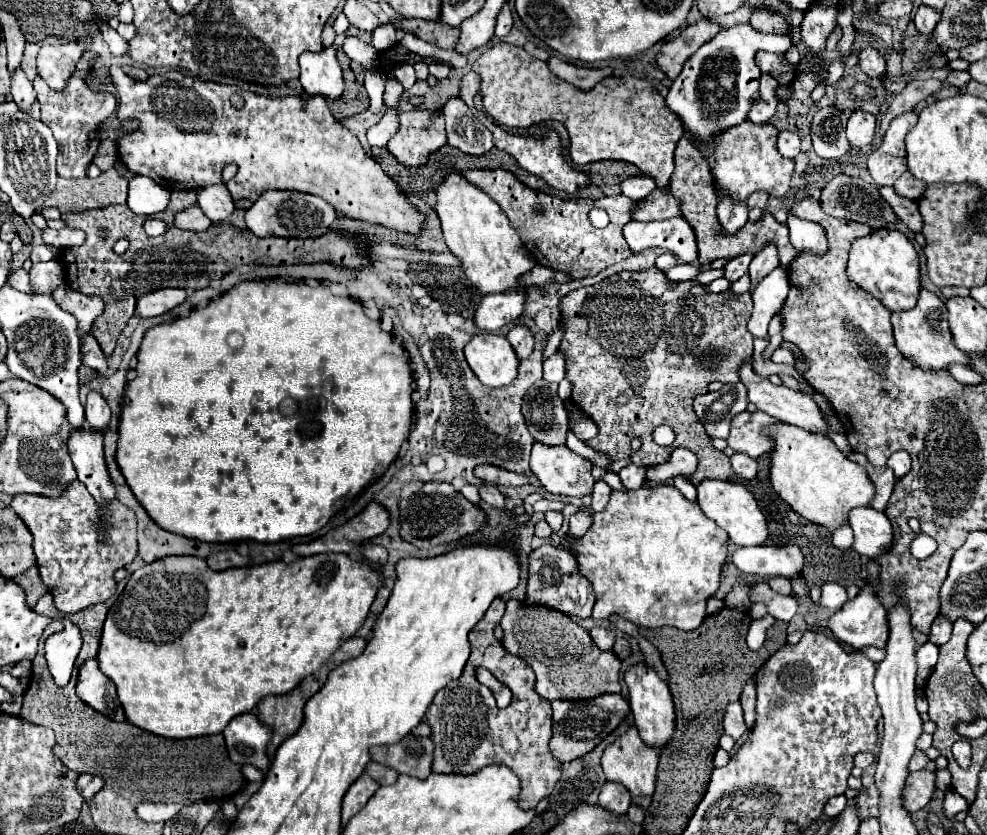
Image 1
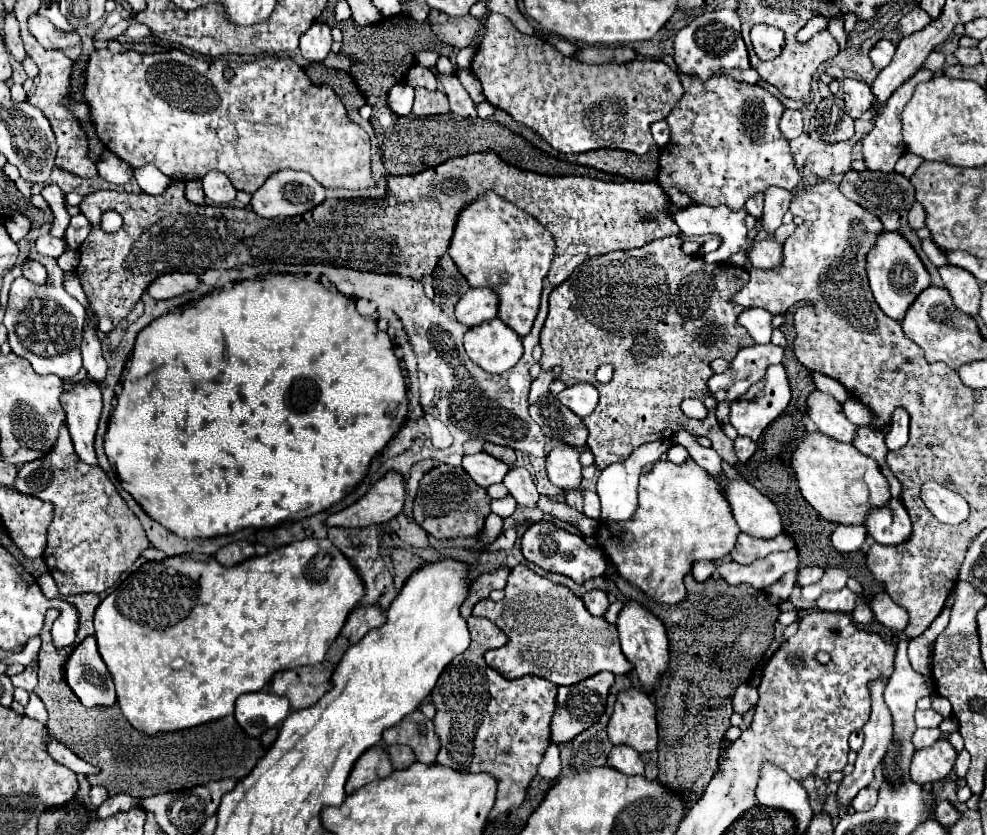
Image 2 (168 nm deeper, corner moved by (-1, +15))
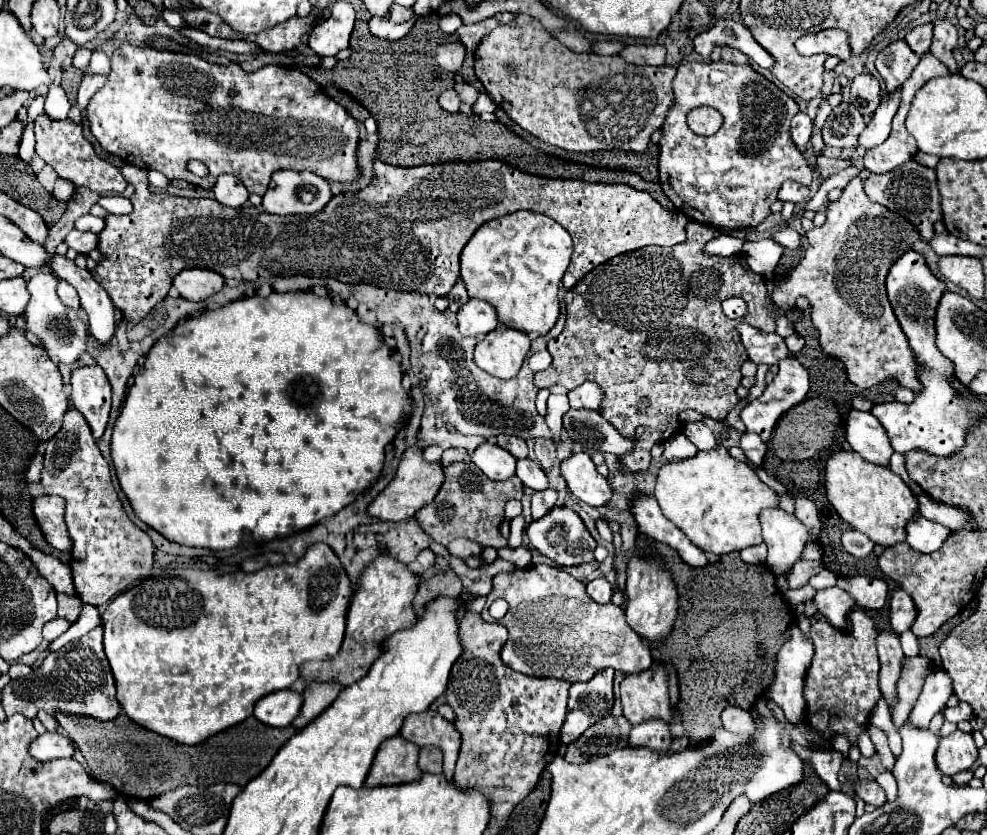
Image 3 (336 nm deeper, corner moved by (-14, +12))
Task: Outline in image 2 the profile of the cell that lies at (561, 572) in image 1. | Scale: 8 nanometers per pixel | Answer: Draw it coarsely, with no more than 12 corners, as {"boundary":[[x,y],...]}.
{"boundary":[[551,522],[521,538],[527,562],[581,586],[605,576],[605,556]]}

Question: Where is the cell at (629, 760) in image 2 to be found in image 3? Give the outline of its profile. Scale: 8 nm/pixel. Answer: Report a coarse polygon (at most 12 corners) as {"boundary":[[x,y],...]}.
{"boundary":[[662,719],[632,727],[628,743],[668,751],[670,727]]}

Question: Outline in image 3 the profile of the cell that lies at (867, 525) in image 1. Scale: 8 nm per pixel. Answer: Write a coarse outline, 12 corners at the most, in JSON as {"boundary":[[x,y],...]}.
{"boundary":[[916,513],[906,527],[906,543],[938,551],[950,529]]}

